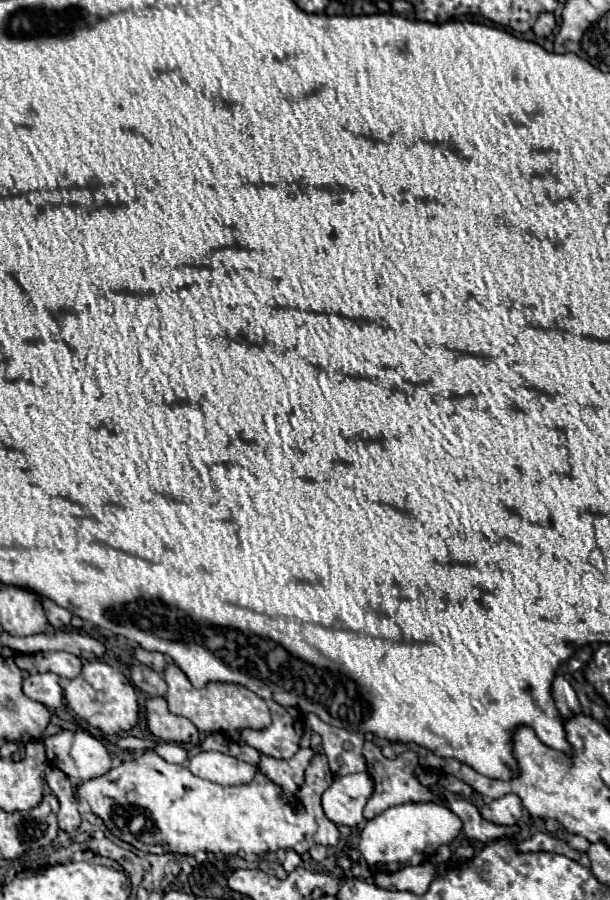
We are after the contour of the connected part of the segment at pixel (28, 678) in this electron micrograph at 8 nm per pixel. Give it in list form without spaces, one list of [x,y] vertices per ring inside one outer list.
[[[29,673],[29,675],[25,675],[23,693],[29,699],[47,705],[49,709],[61,707],[63,689],[61,689],[59,677],[55,673]]]

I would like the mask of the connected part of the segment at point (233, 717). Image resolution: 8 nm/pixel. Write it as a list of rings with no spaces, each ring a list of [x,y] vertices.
[[[169,663],[163,671],[163,679],[167,683],[167,703],[169,703],[169,711],[181,717],[187,717],[199,731],[203,733],[223,733],[229,735],[235,729],[263,729],[271,723],[269,717],[269,707],[265,705],[265,701],[255,695],[253,691],[249,691],[243,685],[235,685],[235,683],[207,683],[203,689],[195,689],[187,675],[175,665]]]

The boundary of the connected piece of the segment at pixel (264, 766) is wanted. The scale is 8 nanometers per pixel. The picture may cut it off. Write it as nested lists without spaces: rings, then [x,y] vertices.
[[[299,749],[291,759],[275,759],[275,757],[261,755],[257,769],[281,789],[281,797],[289,805],[303,809],[299,791],[301,791],[301,785],[305,783],[303,781],[305,769],[307,769],[313,753],[315,753],[313,749]]]

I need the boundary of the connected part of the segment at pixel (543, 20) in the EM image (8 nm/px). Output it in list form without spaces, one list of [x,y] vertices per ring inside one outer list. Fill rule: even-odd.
[[[541,13],[539,19],[537,19],[537,23],[533,25],[533,33],[537,37],[549,37],[553,33],[553,29],[555,29],[555,17],[553,17],[553,13]]]

